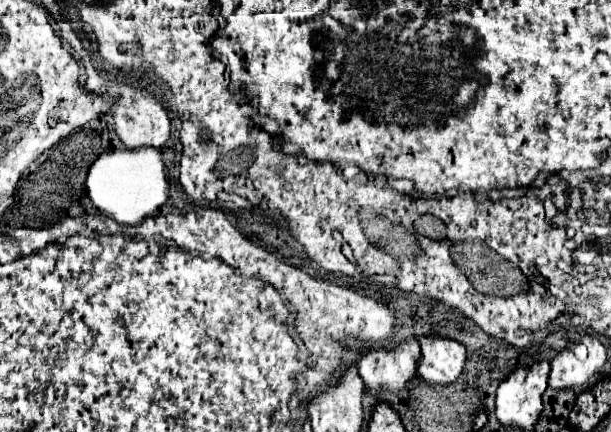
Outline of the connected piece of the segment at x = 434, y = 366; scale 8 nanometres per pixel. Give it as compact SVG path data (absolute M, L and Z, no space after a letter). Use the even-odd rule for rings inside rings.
M432 336L420 340L422 352L418 358L418 374L430 384L452 384L460 378L466 348L450 338Z

